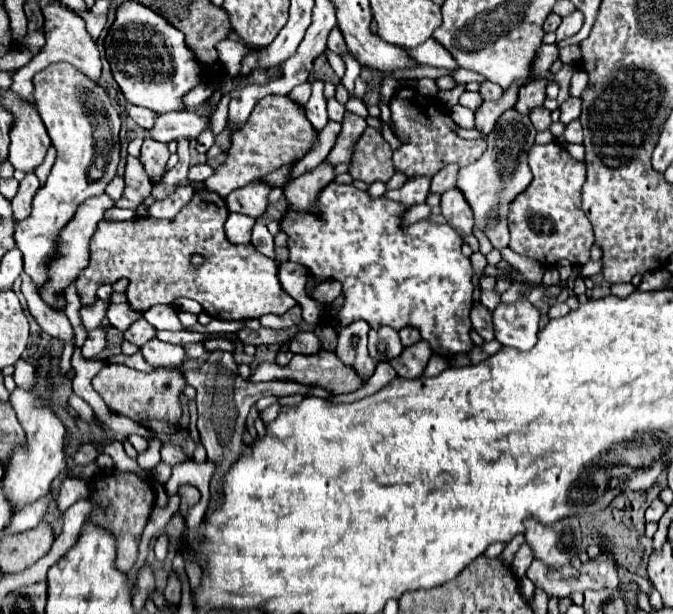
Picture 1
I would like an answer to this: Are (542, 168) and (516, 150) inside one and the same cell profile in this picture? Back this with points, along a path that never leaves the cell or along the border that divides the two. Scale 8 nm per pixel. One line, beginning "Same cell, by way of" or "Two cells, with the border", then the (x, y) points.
Two cells, with the border (509, 241), (509, 213), (512, 210), (513, 201), (531, 184), (532, 171), (528, 164), (528, 156), (529, 151), (535, 144)

